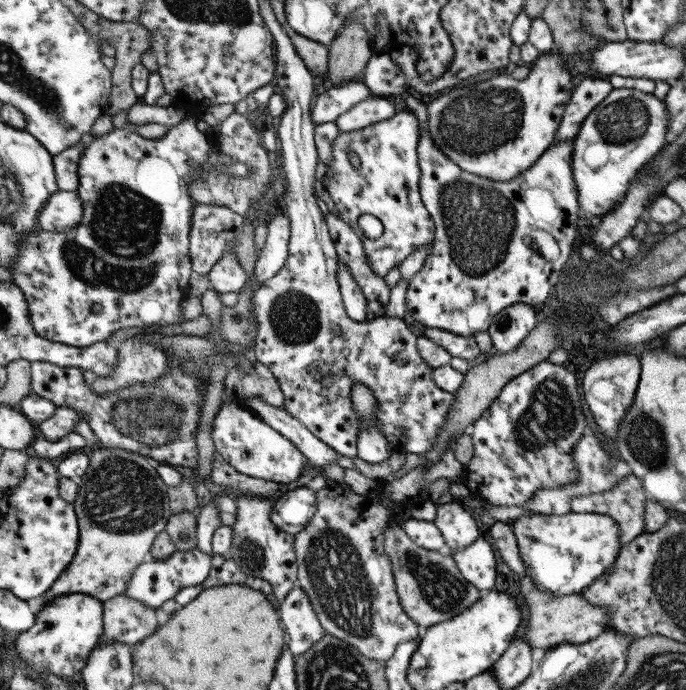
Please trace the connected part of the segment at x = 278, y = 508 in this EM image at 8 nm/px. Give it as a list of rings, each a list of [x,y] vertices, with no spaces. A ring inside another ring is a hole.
[[[308,487],[289,490],[276,500],[272,512],[273,523],[280,531],[298,534],[316,512],[317,496]]]

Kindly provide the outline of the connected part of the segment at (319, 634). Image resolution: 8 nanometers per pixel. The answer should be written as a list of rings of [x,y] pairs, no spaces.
[[[295,586],[280,604],[280,618],[286,624],[292,654],[302,654],[316,645],[325,636],[324,627],[314,614],[309,596],[300,586]]]

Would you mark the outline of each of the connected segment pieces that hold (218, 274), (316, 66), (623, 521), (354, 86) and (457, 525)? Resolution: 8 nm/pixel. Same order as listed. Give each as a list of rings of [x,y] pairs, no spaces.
[[[237,237],[231,238],[223,250],[222,258],[216,262],[216,266],[207,275],[210,279],[210,288],[215,289],[218,294],[238,293],[246,285],[246,274],[238,264],[239,260],[235,253],[236,244]]]
[[[284,24],[283,28],[295,46],[298,56],[304,61],[306,68],[308,68],[313,75],[327,72],[329,47],[298,34],[288,24]]]
[[[631,474],[624,480],[621,480],[611,490],[589,494],[588,496],[575,496],[571,500],[571,507],[574,513],[598,513],[601,515],[611,516],[620,527],[619,543],[621,548],[628,544],[634,537],[640,535],[645,527],[645,508],[646,508],[646,493],[642,486],[641,480]]]
[[[359,79],[332,87],[316,96],[311,110],[312,123],[314,126],[330,123],[348,112],[355,104],[373,95]]]
[[[442,500],[438,503],[433,523],[444,537],[445,550],[462,550],[470,546],[479,536],[478,524],[461,503]]]

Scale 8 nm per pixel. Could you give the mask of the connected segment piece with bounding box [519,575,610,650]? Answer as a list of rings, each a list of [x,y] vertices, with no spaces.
[[[531,576],[519,577],[520,591],[526,598],[526,606],[529,608],[528,628],[522,640],[528,642],[532,648],[550,649],[563,643],[583,644],[598,638],[600,634],[610,625],[608,608],[594,608],[580,594],[569,594],[564,596],[554,596],[550,591],[542,590],[534,584]]]

